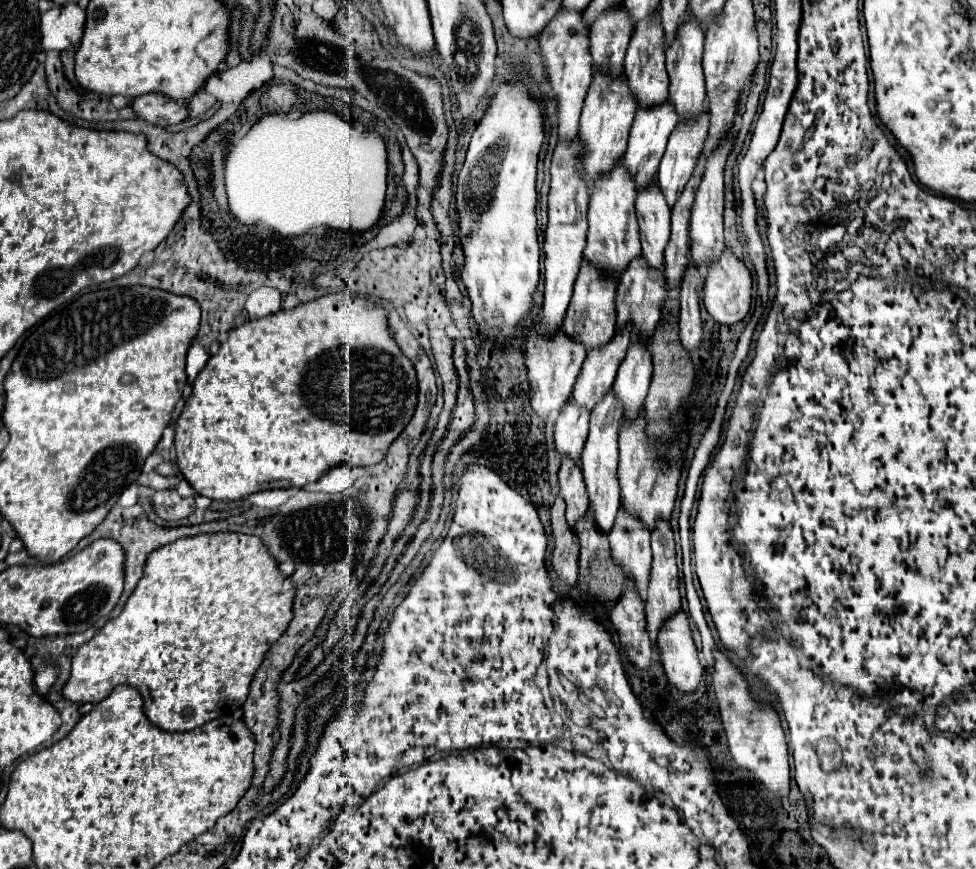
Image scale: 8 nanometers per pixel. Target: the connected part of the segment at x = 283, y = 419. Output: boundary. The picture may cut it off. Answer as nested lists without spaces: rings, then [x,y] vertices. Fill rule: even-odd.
[[[347,292],[327,294],[323,298],[299,304],[293,310],[279,310],[277,314],[271,314],[267,318],[251,320],[229,332],[227,342],[223,342],[219,352],[211,356],[211,360],[207,362],[207,368],[199,372],[197,380],[193,382],[191,398],[185,402],[185,408],[181,416],[177,418],[177,424],[175,424],[177,464],[181,468],[181,474],[197,490],[197,494],[203,494],[211,500],[243,500],[249,494],[255,494],[261,490],[293,488],[293,486],[303,488],[307,484],[317,482],[329,468],[339,466],[339,464],[347,464],[351,468],[379,464],[387,456],[389,446],[397,440],[397,436],[409,424],[417,408],[417,398],[419,398],[419,386],[417,386],[415,366],[397,346],[387,324],[385,306],[369,298],[349,296]],[[329,408],[337,408],[337,414],[331,420],[329,420]]]

